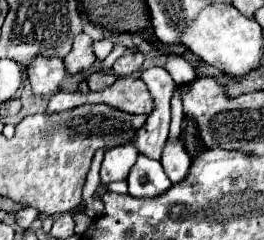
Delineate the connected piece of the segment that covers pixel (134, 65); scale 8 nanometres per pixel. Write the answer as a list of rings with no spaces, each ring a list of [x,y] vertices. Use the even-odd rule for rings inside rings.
[[[128,51],[128,53],[122,55],[120,59],[116,59],[112,71],[114,71],[114,75],[118,75],[118,77],[126,77],[126,75],[132,75],[132,73],[140,71],[142,61],[144,61],[144,57],[142,57],[140,51]]]

